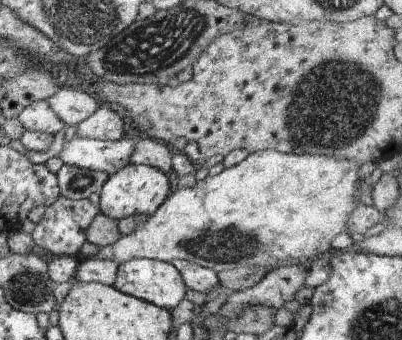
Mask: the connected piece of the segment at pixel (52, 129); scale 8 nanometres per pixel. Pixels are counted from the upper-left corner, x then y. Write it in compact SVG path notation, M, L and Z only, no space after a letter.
M47 100L36 101L29 104L19 114L19 120L26 128L32 132L57 134L64 128L65 123L48 104Z

